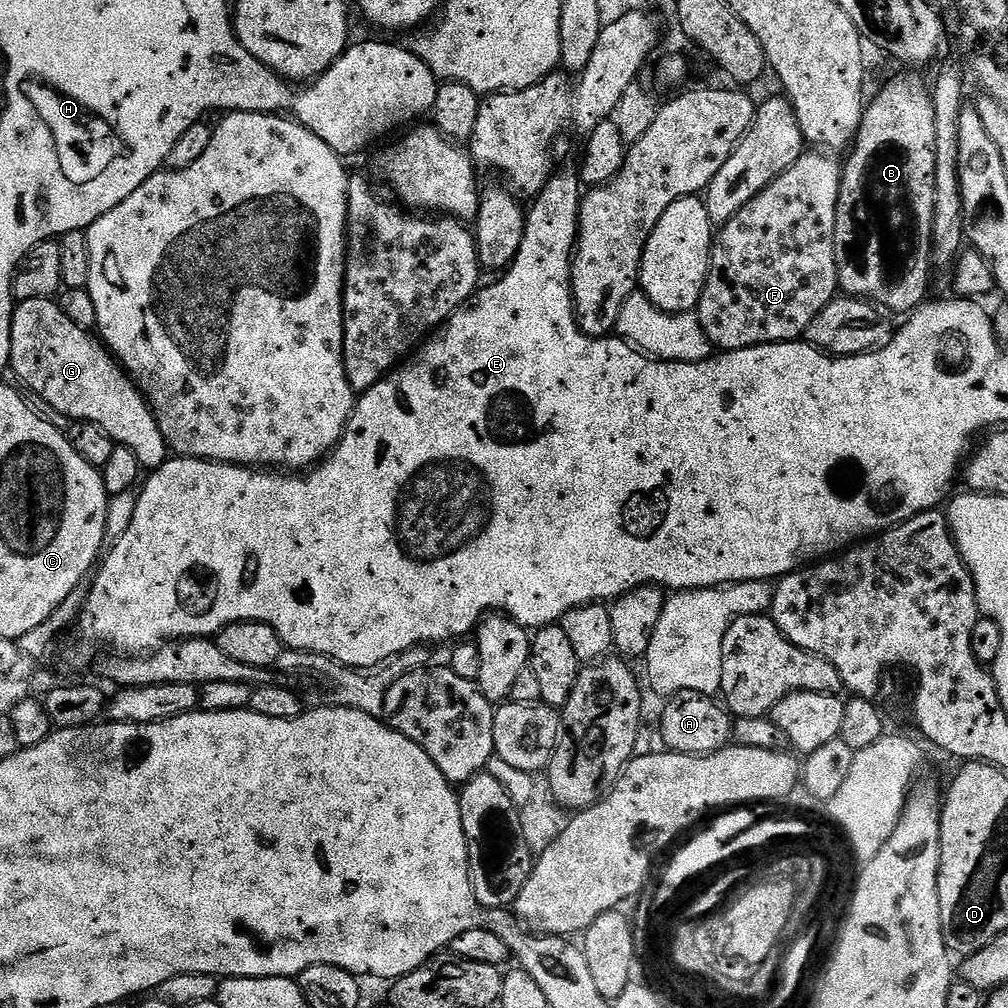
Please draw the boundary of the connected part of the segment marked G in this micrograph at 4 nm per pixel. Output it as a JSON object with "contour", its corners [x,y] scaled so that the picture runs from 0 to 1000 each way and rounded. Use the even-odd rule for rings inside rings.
{"contour":[[[34,296],[15,303],[10,365],[13,370],[16,368],[27,388],[38,391],[54,403],[58,411],[71,419],[96,421],[116,441],[133,446],[140,465],[160,464],[168,455],[161,427],[157,427],[157,419],[134,377],[102,340],[93,336],[91,329],[73,323],[73,319],[62,312],[55,297]]]}

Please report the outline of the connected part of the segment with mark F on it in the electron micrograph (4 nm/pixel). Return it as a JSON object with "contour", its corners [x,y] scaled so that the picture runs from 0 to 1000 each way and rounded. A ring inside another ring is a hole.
{"contour":[[[799,149],[792,157],[792,161],[788,161],[788,165],[784,165],[784,169],[780,169],[772,177],[768,177],[768,181],[764,181],[764,185],[760,185],[760,188],[756,188],[756,192],[752,192],[752,196],[740,200],[740,204],[736,204],[736,208],[732,208],[732,212],[728,212],[728,216],[713,223],[712,229],[706,235],[702,275],[700,284],[696,288],[692,307],[694,322],[707,346],[714,349],[727,349],[757,341],[784,341],[793,338],[801,330],[804,319],[808,319],[808,315],[812,315],[812,312],[815,312],[815,308],[824,298],[830,297],[833,281],[831,280],[831,260],[827,252],[827,224],[829,223],[829,205],[833,195],[835,163],[825,155],[828,154],[817,149]]]}

